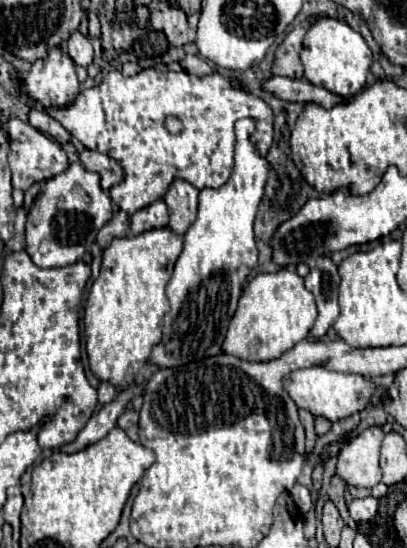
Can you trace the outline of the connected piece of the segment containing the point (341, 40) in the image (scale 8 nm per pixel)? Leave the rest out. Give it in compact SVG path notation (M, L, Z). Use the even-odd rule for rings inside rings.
M318 18L306 32L300 58L304 62L304 76L314 86L324 86L332 94L348 98L356 96L364 88L372 64L372 50L346 22L336 18Z

